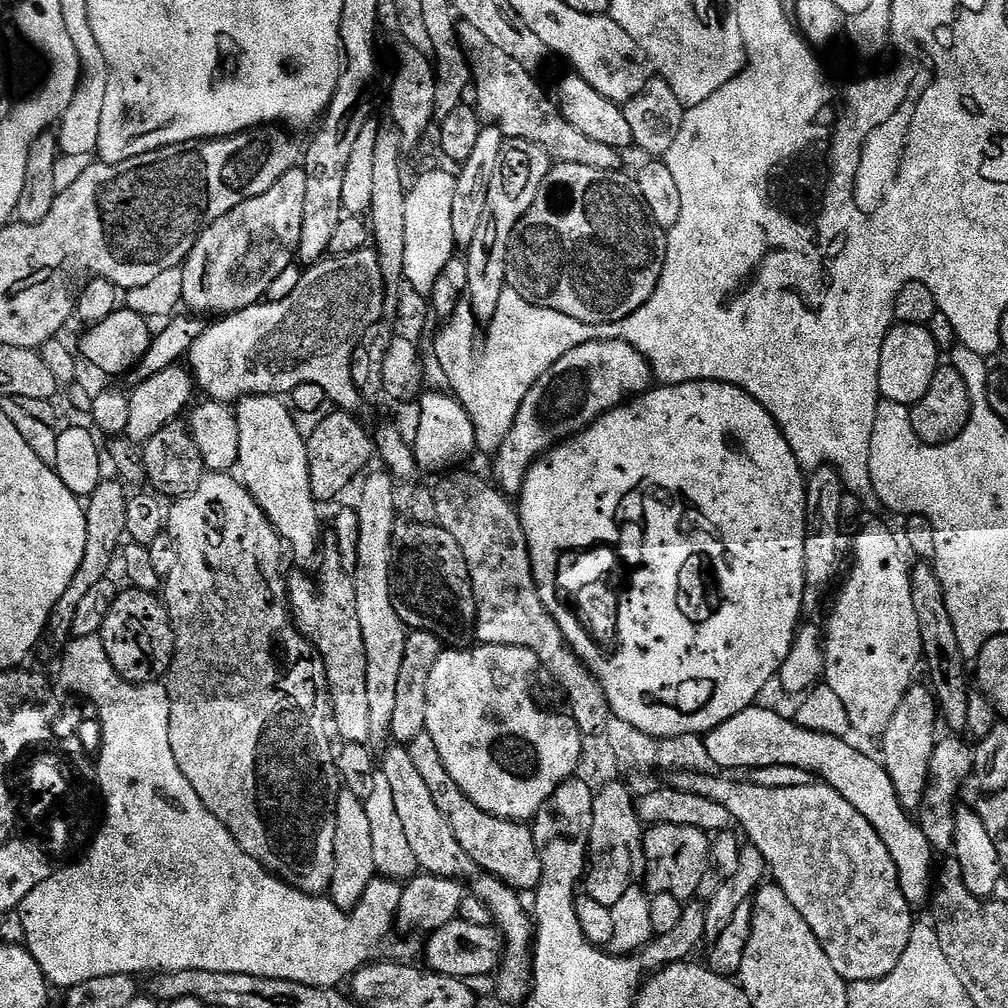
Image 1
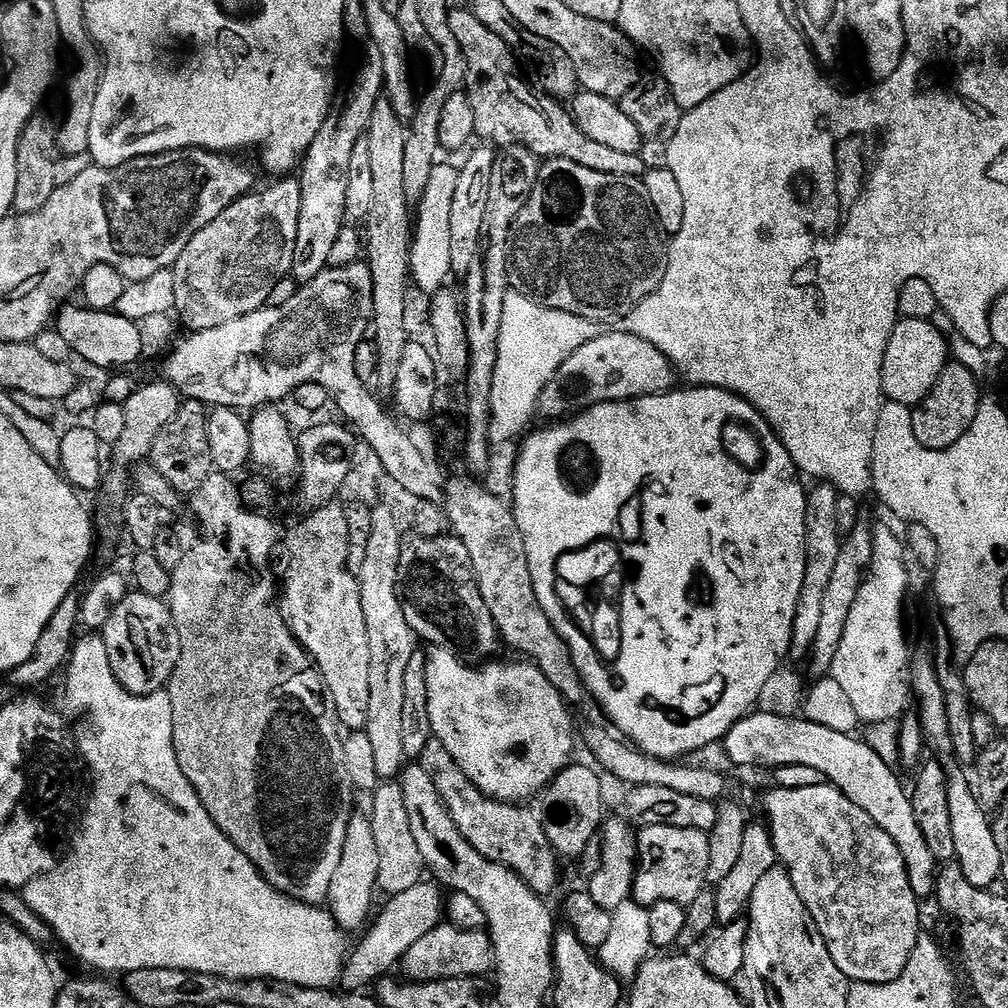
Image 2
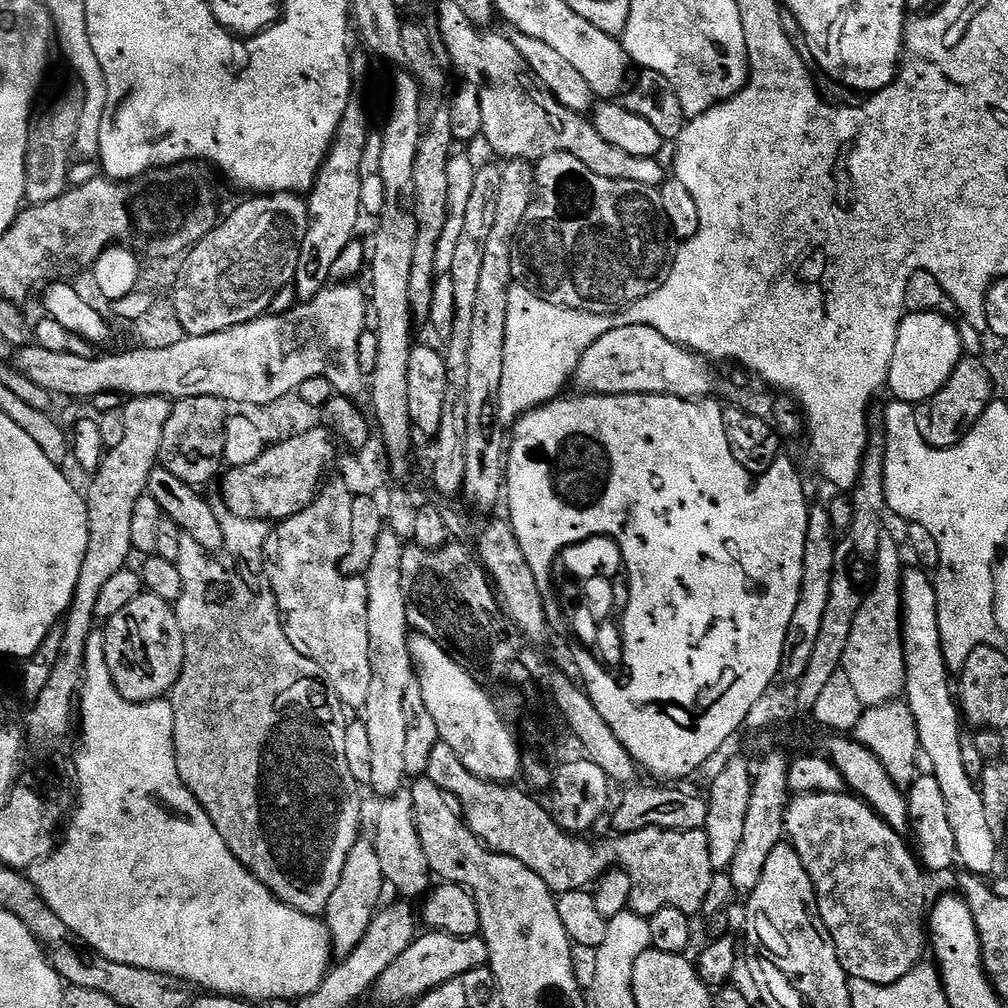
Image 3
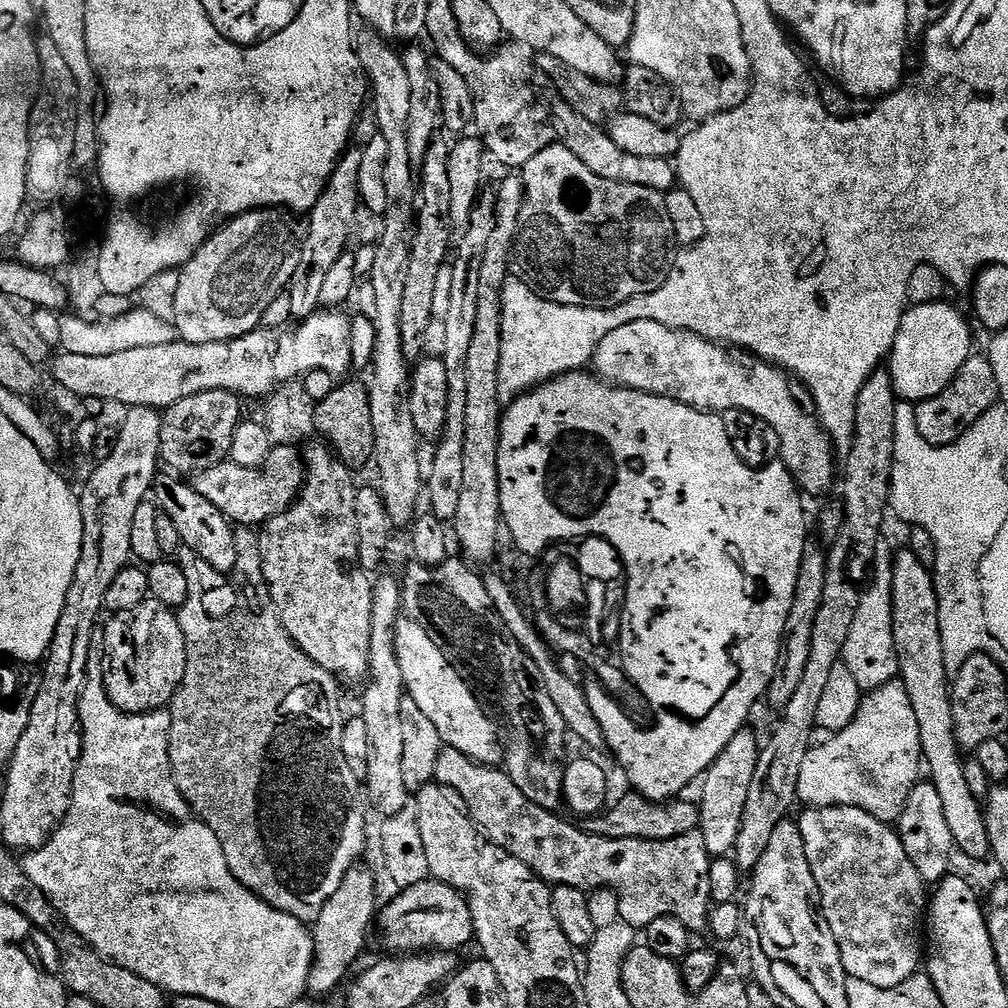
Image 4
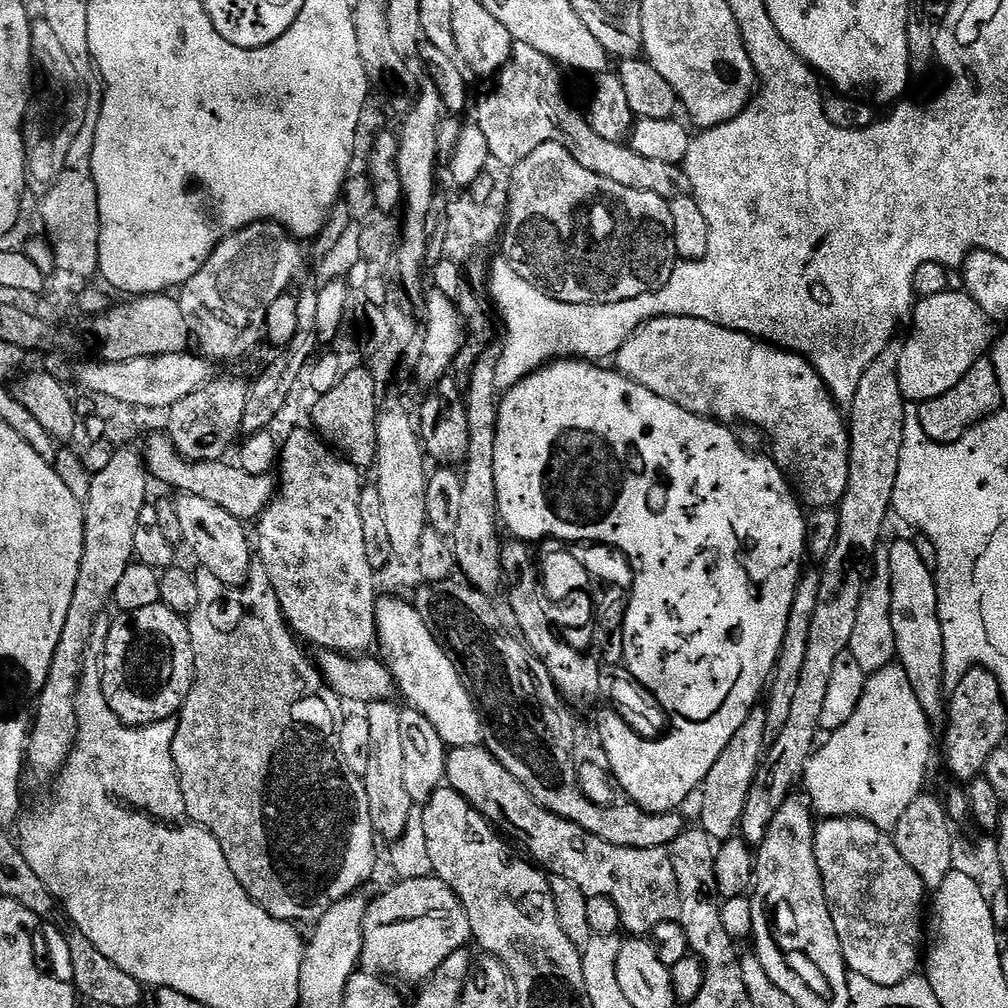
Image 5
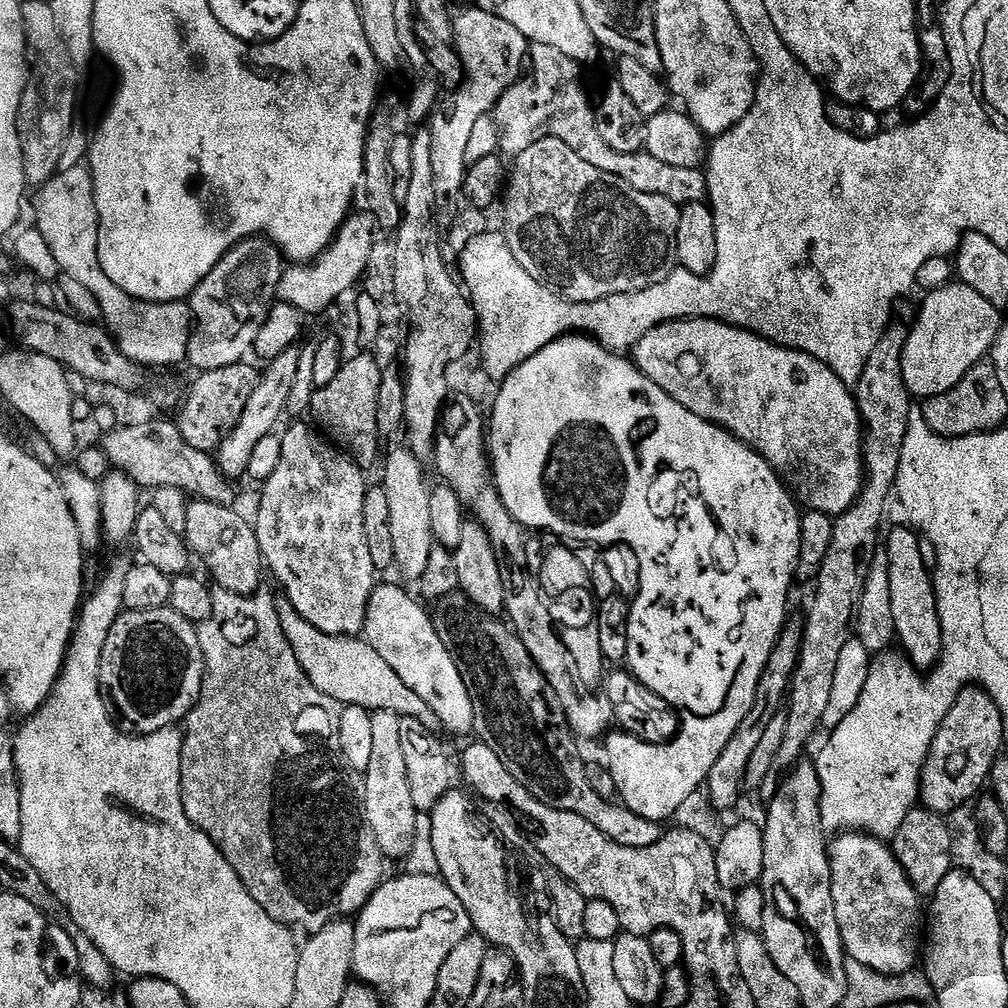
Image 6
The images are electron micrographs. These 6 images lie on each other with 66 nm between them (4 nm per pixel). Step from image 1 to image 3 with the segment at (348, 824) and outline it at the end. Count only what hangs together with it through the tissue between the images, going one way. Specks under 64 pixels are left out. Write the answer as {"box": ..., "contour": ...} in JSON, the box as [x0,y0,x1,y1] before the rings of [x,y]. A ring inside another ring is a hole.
{"box":[326,838,386,957],"contour":[[[361,838],[346,857],[346,866],[342,866],[342,878],[338,878],[338,886],[334,886],[334,894],[330,894],[330,902],[326,913],[328,939],[332,942],[333,953],[337,957],[348,956],[358,942],[370,930],[370,922],[381,907],[380,895],[386,892],[382,865],[378,863],[378,850],[371,839]]]}

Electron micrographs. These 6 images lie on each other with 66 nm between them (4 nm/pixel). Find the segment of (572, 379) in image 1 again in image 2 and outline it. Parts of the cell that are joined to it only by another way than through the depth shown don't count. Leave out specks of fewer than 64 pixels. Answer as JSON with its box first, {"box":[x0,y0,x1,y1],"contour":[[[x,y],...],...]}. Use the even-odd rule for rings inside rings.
{"box":[536,330,678,422],"contour":[[[623,330],[601,331],[598,338],[586,342],[546,382],[536,412],[545,416],[545,421],[559,422],[585,412],[595,404],[613,404],[619,400],[637,400],[640,396],[659,396],[661,392],[673,391],[672,384],[678,380],[672,363],[646,338],[638,338]]]}

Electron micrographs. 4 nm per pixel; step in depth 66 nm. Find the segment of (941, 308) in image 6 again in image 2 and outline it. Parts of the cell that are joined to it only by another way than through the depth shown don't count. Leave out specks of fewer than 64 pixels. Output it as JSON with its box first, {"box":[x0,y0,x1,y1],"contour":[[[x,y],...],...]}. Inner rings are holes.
{"box":[880,319,950,406],"contour":[[[897,319],[880,367],[880,386],[888,400],[915,406],[930,394],[934,382],[938,382],[938,374],[942,374],[950,360],[950,344],[934,325],[932,320]]]}

